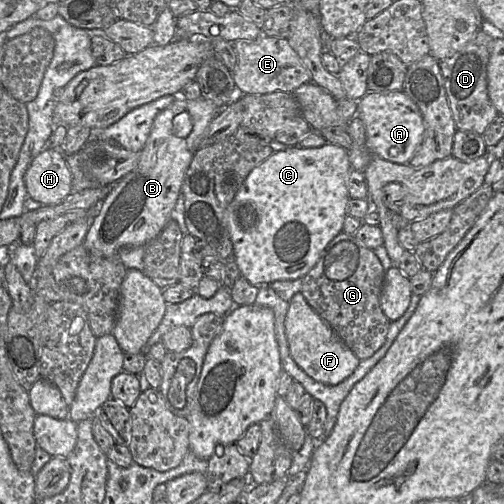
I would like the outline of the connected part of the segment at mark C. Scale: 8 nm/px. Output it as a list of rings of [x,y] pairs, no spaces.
[[[327,143],[321,147],[290,146],[271,154],[247,176],[226,209],[226,221],[241,275],[256,286],[303,278],[326,246],[343,231],[350,199],[347,178],[353,169],[348,150]]]

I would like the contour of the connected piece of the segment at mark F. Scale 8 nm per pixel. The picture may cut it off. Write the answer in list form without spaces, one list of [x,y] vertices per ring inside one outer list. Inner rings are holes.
[[[301,292],[296,293],[289,301],[284,325],[291,357],[316,381],[326,385],[337,385],[348,378],[358,366],[360,360],[307,303]]]

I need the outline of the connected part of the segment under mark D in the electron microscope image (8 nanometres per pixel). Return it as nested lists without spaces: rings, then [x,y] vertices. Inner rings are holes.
[[[480,28],[476,35],[451,57],[439,61],[444,86],[453,119],[458,130],[482,135],[487,126],[499,115],[487,90],[487,66],[494,37]]]

